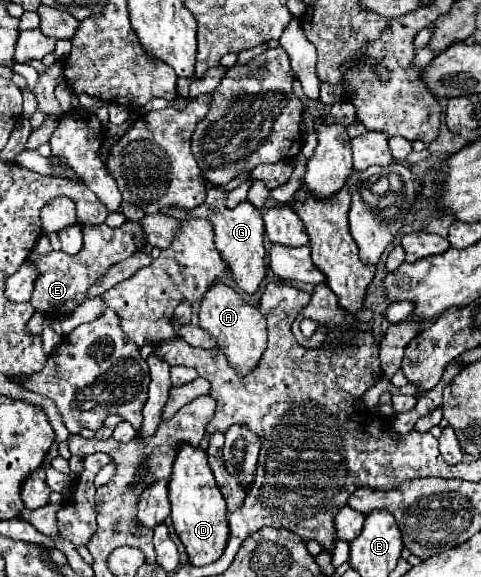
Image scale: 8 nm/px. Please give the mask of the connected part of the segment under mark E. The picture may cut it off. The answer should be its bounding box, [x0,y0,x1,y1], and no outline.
[28,220,144,318]

